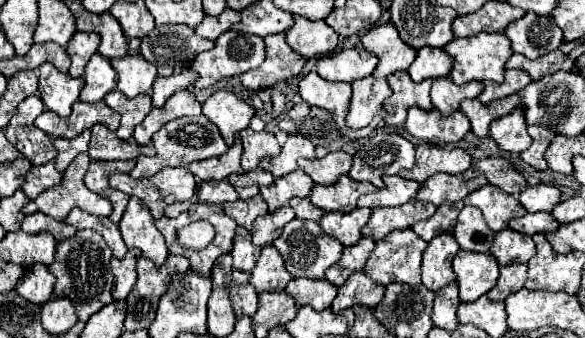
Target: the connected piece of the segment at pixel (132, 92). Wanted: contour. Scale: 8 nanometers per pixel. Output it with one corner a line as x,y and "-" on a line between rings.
124,55
110,61
118,73
118,91
126,97
136,97
140,93
150,93
156,79
156,67
142,59
142,55

